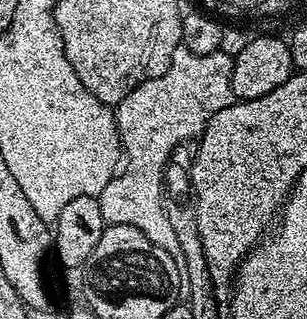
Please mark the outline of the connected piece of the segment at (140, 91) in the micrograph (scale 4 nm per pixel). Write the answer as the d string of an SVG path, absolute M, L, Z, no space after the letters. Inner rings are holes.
M181 47L171 59L171 67L167 67L167 71L163 75L159 75L155 79L147 79L147 83L135 87L135 91L128 93L115 106L117 133L121 136L123 150L123 168L119 175L115 175L109 180L107 187L103 187L101 192L99 200L103 219L106 225L130 225L143 231L143 235L147 235L147 239L151 239L151 243L155 243L155 247L163 247L163 251L167 251L167 255L171 255L171 259L175 259L175 267L179 267L179 298L181 299L188 298L190 280L187 279L187 264L182 248L179 247L174 229L171 228L167 215L164 214L162 177L166 161L169 160L169 154L173 148L181 142L190 142L192 139L200 138L201 132L205 130L205 124L217 112L219 105L218 102L213 102L213 96L216 93L232 94L232 70L233 58L228 57L226 53L218 51L207 55L197 55L193 54L191 50Z

